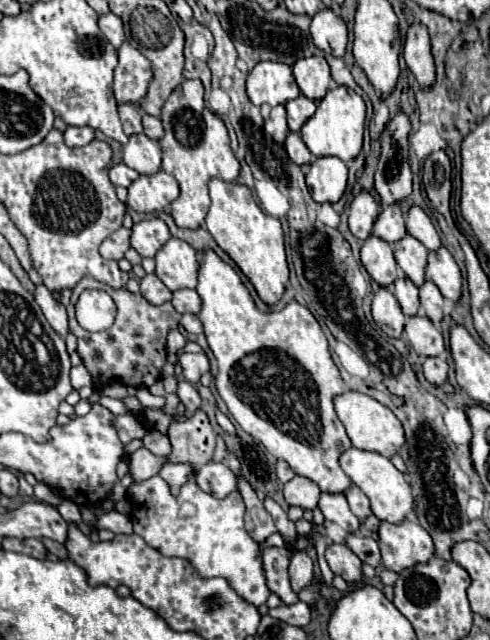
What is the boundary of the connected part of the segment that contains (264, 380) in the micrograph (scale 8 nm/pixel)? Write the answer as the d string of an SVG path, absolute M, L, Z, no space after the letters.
M212 249L200 251L196 293L202 299L198 319L204 325L208 347L218 363L214 385L230 415L276 459L284 459L296 475L314 481L324 493L344 493L352 481L338 465L338 457L342 449L348 449L352 443L346 437L332 403L332 397L344 391L344 381L330 357L328 341L314 315L294 299L280 311L260 311L240 275Z

